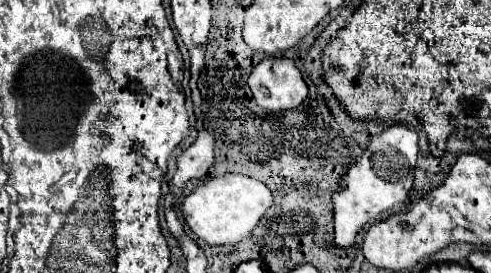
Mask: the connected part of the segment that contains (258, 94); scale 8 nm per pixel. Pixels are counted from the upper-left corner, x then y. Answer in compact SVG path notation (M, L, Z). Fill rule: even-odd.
M266 57L258 63L248 77L248 85L254 101L268 111L296 109L308 97L300 69L284 57Z

